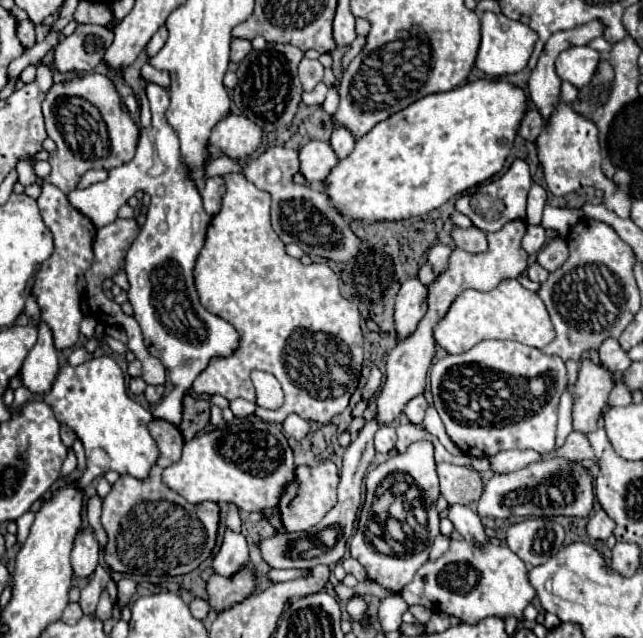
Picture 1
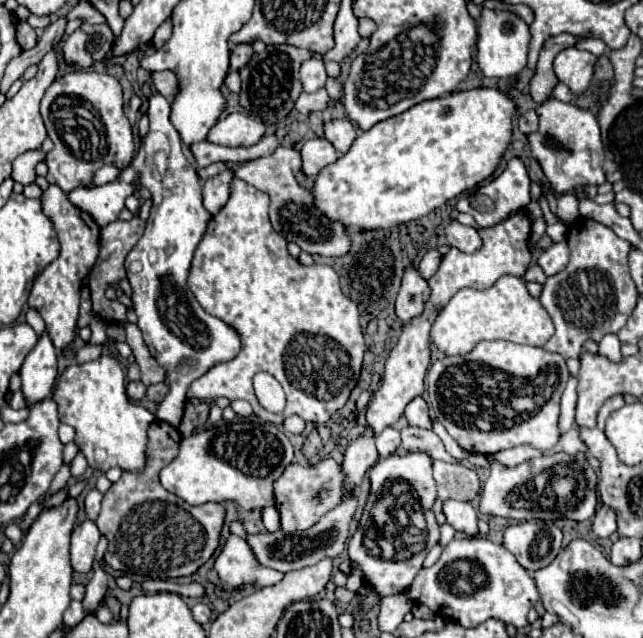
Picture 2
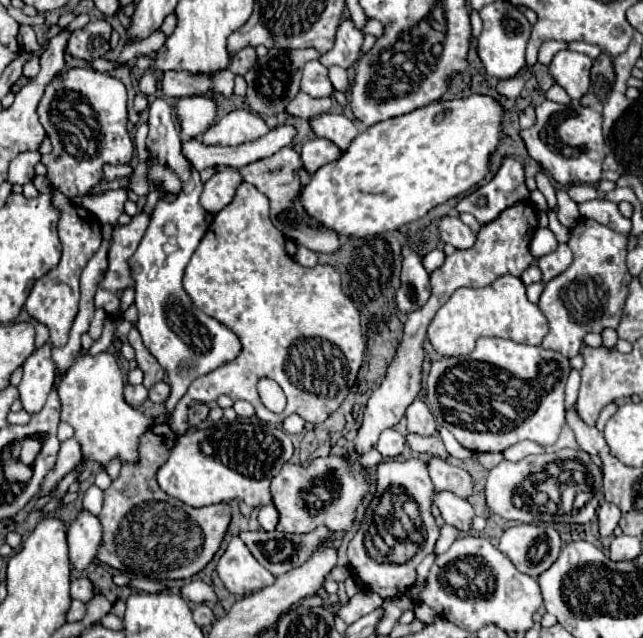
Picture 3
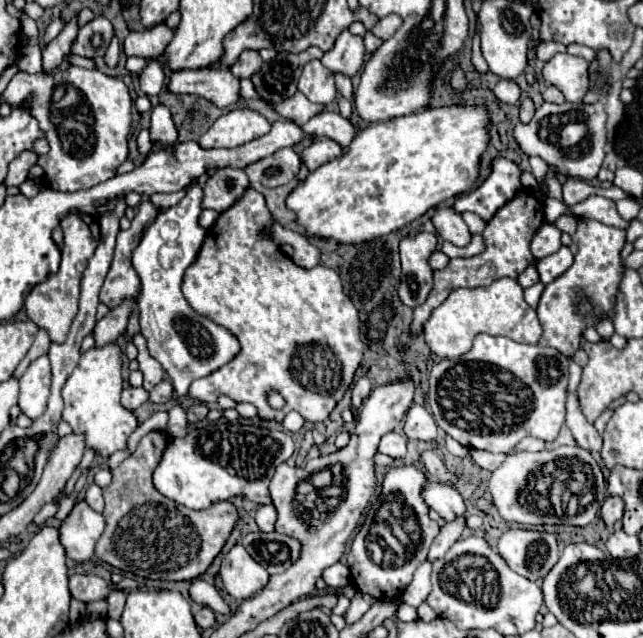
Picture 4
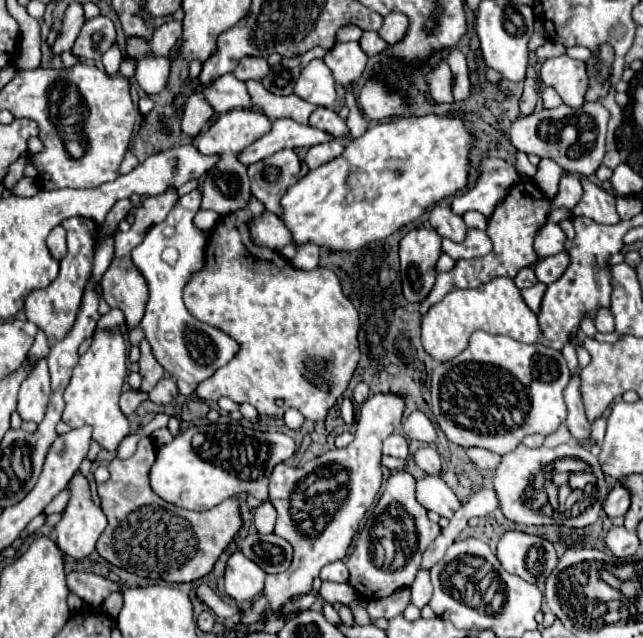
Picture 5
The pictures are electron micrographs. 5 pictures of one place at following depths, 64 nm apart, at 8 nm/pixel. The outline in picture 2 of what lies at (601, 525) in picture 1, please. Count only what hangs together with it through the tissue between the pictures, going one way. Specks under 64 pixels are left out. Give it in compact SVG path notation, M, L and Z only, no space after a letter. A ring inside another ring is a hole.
M600 506L592 518L592 532L598 538L608 538L612 532L616 532L616 516L610 508Z

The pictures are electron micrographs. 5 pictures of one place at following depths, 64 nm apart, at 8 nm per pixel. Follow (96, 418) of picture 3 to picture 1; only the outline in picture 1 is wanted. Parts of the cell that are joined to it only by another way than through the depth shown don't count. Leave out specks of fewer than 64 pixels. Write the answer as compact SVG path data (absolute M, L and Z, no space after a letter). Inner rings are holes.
M110 356L92 358L76 368L62 366L54 386L44 394L44 402L54 410L60 424L70 426L86 448L86 470L78 484L84 488L96 476L114 470L120 476L128 474L138 480L146 480L152 466L160 458L156 440L148 432L152 412L142 408L128 392L120 366Z

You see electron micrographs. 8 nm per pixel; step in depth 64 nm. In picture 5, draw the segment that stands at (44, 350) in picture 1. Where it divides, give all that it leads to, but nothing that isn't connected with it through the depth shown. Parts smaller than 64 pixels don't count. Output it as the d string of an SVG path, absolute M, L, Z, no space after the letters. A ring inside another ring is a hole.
M40 358L20 386L18 414L22 416L22 420L32 420L36 424L42 422L48 398L50 398L50 372L46 358Z

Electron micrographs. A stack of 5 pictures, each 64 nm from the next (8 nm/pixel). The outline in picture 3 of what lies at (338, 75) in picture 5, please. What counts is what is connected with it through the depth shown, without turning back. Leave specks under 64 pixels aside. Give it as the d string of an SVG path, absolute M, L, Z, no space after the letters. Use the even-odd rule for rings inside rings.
M344 8L344 18L336 32L336 44L330 52L320 56L320 62L324 66L332 66L332 64L342 68L354 66L360 56L360 46L362 46L362 32L354 26L348 8Z

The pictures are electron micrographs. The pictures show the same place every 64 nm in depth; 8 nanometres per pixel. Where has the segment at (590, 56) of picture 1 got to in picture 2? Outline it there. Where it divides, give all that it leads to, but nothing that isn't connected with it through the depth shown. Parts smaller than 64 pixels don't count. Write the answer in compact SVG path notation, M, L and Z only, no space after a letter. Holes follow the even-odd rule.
M566 48L562 50L554 60L554 72L560 82L564 82L576 96L582 94L594 74L596 56L588 50L578 48Z

